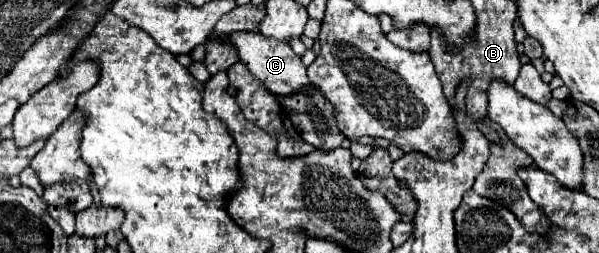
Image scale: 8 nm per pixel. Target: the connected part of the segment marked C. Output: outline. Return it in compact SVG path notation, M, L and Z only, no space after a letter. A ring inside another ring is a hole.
M234 32L230 36L222 36L222 40L230 40L240 54L240 62L244 62L248 66L248 70L272 92L272 94L282 94L282 96L290 96L294 92L300 92L302 88L310 86L310 78L306 74L306 68L300 60L300 56L296 56L292 52L292 48L280 40L272 40L272 38L264 38L262 34L256 32Z

